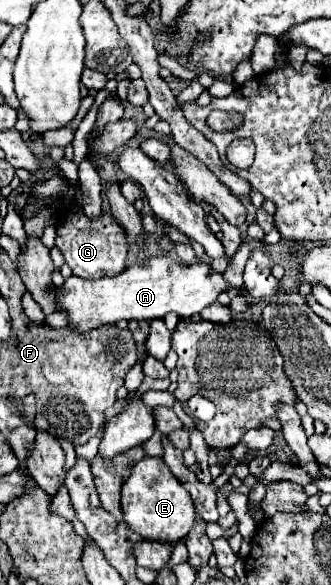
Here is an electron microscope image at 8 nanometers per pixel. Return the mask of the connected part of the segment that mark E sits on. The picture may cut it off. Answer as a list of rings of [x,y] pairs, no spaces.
[[[143,457],[131,467],[131,475],[121,487],[121,509],[125,523],[149,541],[177,543],[195,523],[195,505],[191,495],[169,471],[161,457]]]

